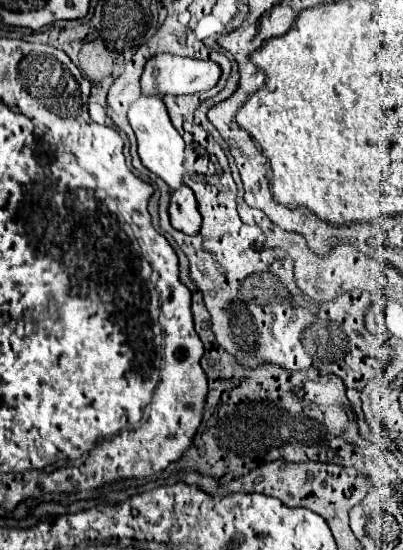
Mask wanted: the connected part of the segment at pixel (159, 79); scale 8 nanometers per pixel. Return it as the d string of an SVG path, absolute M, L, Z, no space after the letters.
M156 55L152 57L142 73L140 87L142 95L192 95L192 93L202 93L212 89L220 79L220 67L212 61L198 61L198 59L184 59L180 55Z

